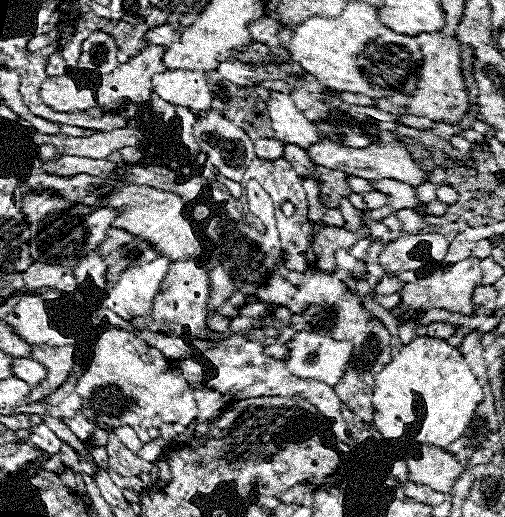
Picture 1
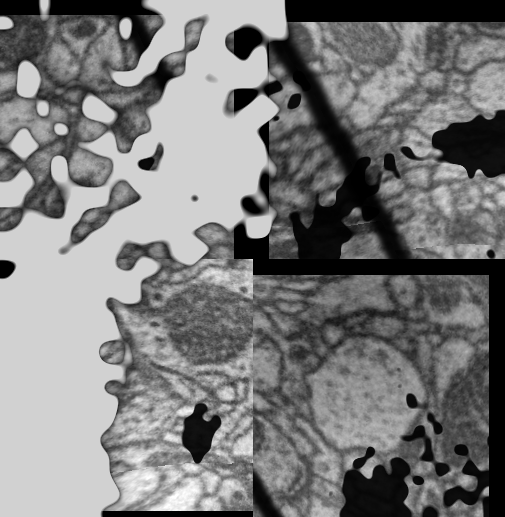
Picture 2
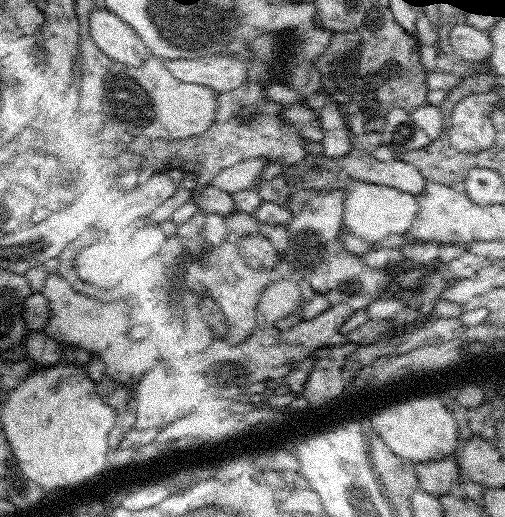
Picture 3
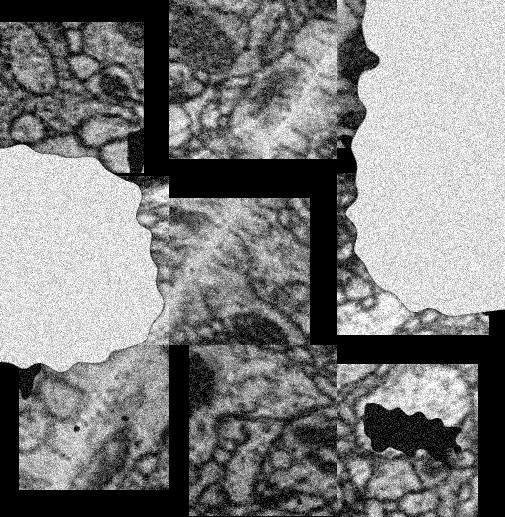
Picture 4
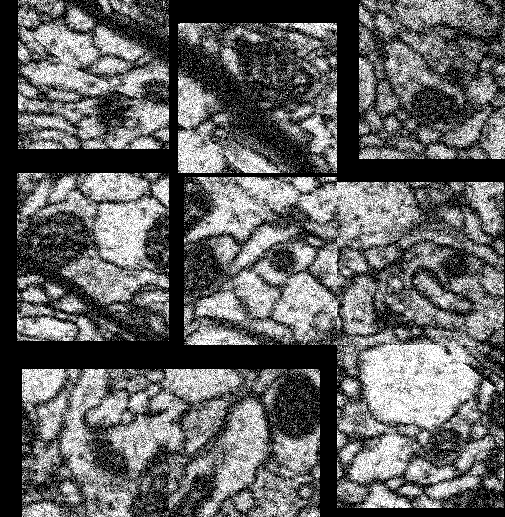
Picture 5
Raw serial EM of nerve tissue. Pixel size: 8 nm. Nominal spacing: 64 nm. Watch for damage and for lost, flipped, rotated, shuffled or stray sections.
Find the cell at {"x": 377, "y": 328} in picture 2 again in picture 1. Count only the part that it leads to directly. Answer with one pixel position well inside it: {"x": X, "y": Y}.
{"x": 447, "y": 331}

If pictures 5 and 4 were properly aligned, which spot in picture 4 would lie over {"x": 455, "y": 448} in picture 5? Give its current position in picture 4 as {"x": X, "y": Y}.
{"x": 444, "y": 475}

